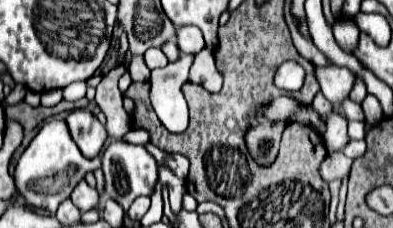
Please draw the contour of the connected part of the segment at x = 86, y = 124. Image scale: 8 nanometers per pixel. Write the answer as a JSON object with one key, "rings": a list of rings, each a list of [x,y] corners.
{"rings":[[[75,109],[67,115],[65,123],[83,157],[93,159],[101,155],[107,141],[107,129],[95,115],[91,115],[91,111]]]}

